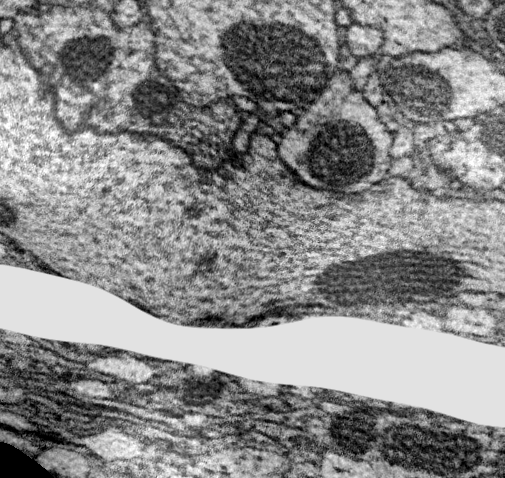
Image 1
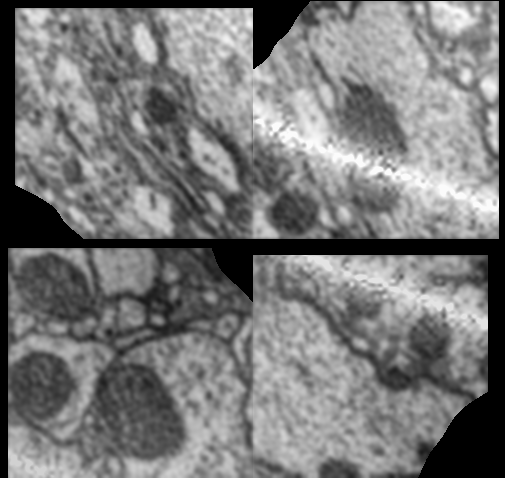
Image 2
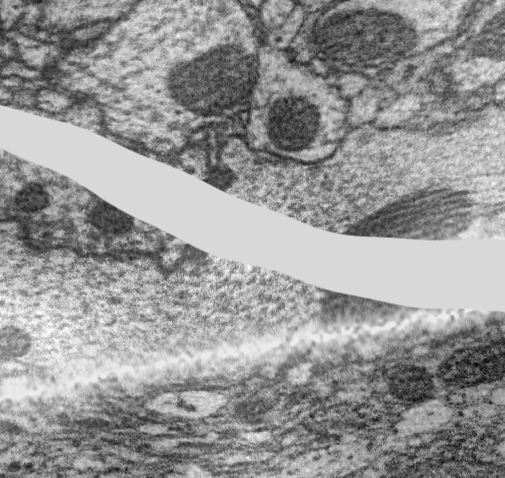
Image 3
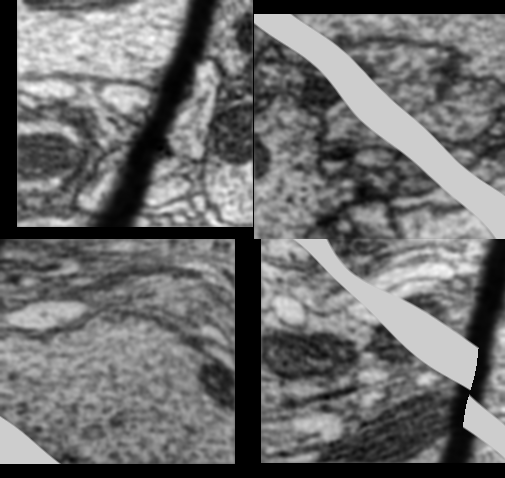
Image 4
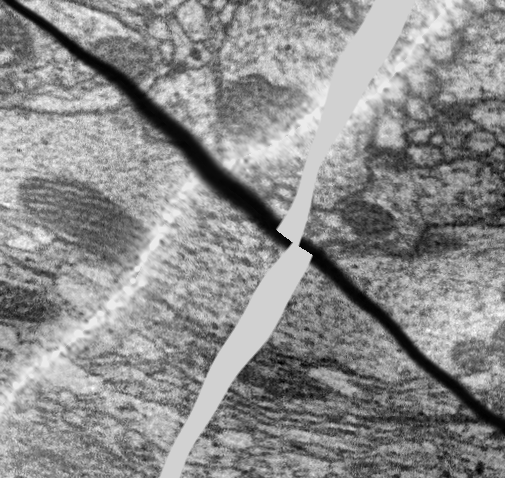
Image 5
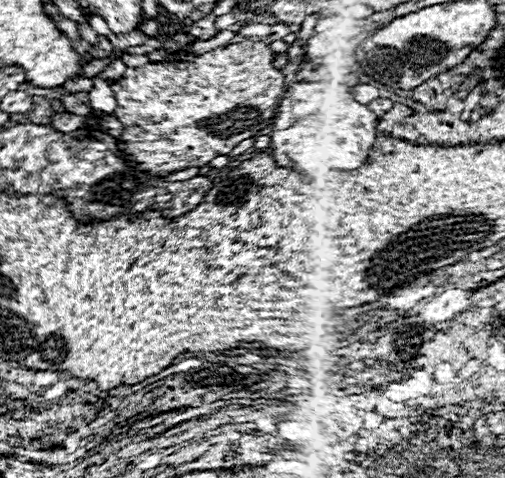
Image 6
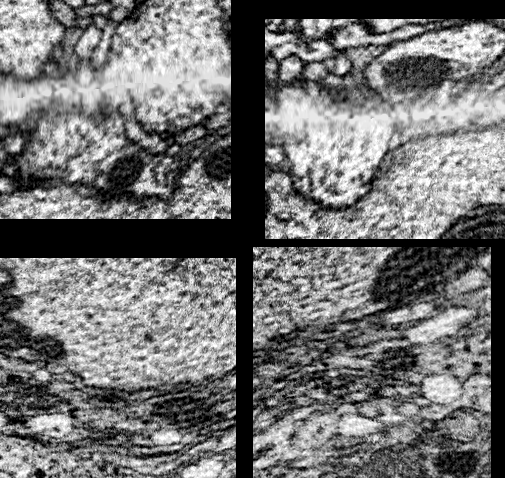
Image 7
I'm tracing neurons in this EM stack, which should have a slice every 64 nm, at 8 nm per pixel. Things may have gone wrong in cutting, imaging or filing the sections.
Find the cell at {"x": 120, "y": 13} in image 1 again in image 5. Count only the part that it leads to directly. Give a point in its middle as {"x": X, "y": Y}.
{"x": 424, "y": 156}

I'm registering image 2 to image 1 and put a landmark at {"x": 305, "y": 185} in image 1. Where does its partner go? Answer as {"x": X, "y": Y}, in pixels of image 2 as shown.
{"x": 28, "y": 433}

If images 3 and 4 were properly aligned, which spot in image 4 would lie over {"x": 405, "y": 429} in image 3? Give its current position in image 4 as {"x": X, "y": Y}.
{"x": 436, "y": 267}

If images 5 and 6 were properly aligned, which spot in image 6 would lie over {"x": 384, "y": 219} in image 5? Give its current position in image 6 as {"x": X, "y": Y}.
{"x": 95, "y": 190}

